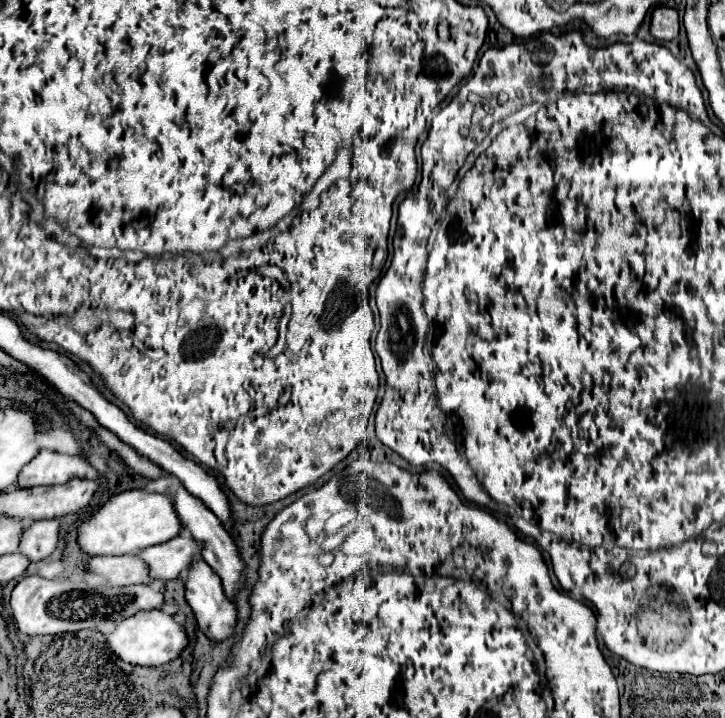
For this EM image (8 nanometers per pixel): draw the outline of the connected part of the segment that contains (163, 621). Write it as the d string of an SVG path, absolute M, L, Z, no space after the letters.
M140 611L140 615L132 615L118 623L116 631L106 635L112 651L126 663L144 665L144 667L160 667L180 657L180 653L188 647L188 635L184 625L176 623L172 615L162 611Z

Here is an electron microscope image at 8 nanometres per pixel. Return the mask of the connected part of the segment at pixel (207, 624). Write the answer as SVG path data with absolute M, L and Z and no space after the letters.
M198 559L194 563L194 567L190 567L190 575L188 575L188 581L186 581L186 601L196 615L198 629L204 631L204 635L208 639L214 639L216 643L222 643L222 641L234 637L234 629L236 629L236 623L238 623L236 607L224 595L220 577L216 577L216 573L208 567L208 563L204 563L204 559Z

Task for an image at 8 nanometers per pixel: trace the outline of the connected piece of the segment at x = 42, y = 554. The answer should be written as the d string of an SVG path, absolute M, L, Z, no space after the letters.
M40 519L34 521L28 531L24 531L24 539L20 545L20 553L28 555L32 561L42 561L50 557L62 541L62 521L60 519Z

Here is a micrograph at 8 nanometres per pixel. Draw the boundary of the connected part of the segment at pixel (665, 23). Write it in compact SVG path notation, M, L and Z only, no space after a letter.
M660 5L652 11L652 23L650 23L650 33L656 37L656 39L662 39L662 41L670 41L678 35L678 29L680 29L680 17L678 17L678 11L672 9L672 7L666 7L666 5Z

